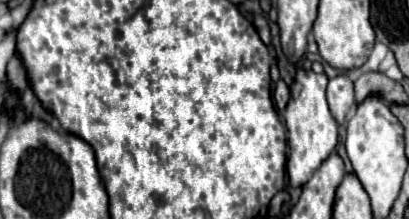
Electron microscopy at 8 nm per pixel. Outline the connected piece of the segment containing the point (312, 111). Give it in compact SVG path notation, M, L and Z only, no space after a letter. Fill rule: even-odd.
M302 67L296 69L294 83L290 85L290 101L284 113L284 123L288 131L288 175L290 185L300 187L310 179L310 175L322 165L322 161L334 151L336 139L338 139L338 125L334 117L330 115L328 103L326 103L326 85L328 77L326 73L314 73L304 71Z

